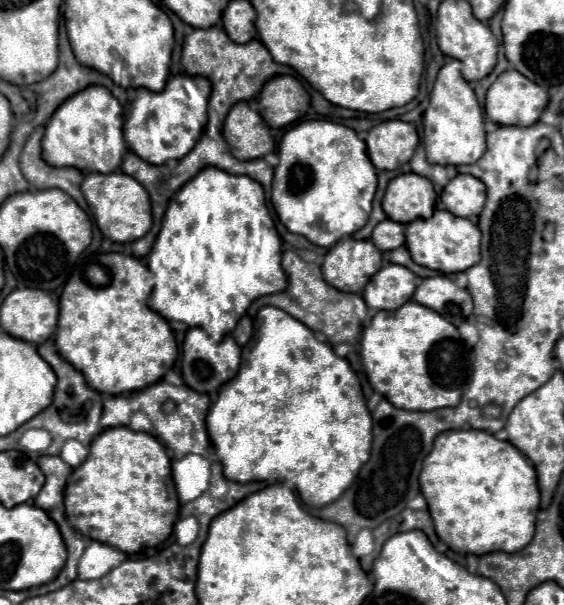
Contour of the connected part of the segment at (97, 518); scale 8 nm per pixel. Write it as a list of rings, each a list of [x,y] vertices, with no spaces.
[[[112,427],[100,433],[90,443],[88,459],[80,467],[76,467],[68,477],[64,491],[64,505],[70,527],[80,531],[84,537],[112,545],[126,555],[138,553],[144,547],[156,547],[170,537],[180,507],[172,483],[170,457],[166,455],[164,447],[158,443],[156,437],[148,433],[136,433],[126,427]]]

